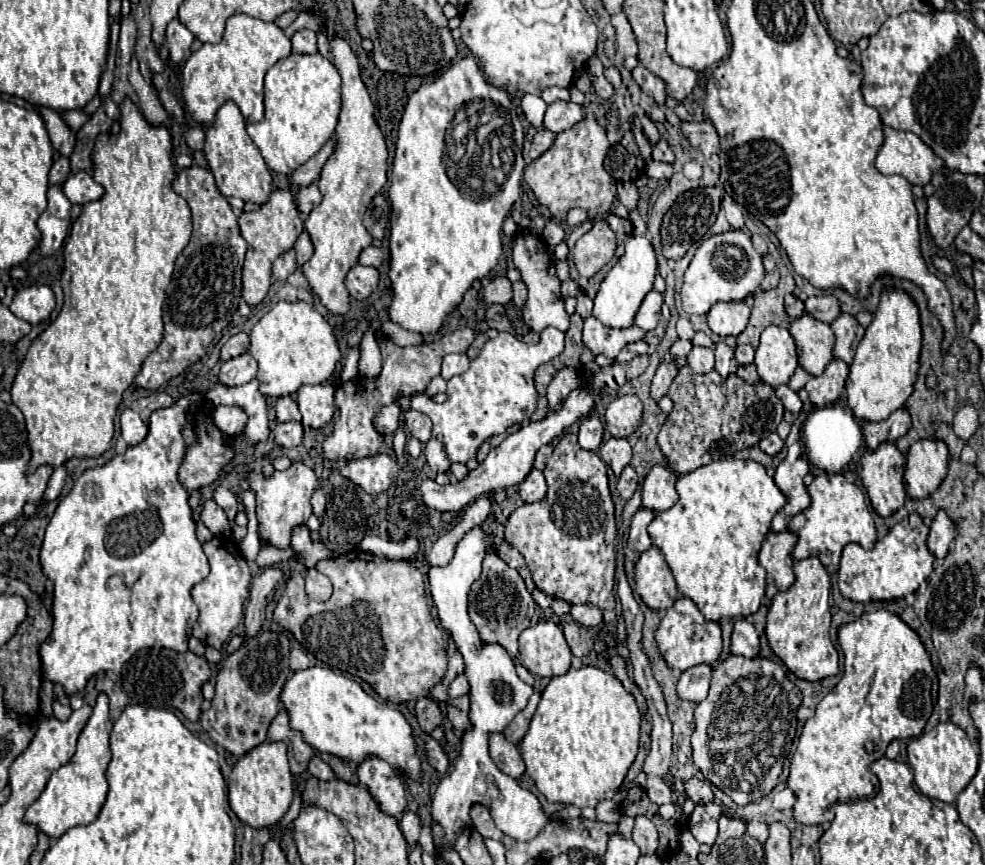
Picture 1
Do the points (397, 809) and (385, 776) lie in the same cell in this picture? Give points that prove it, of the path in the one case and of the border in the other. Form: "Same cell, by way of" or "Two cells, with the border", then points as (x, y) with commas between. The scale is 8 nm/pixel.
Same cell, by way of (383, 793)

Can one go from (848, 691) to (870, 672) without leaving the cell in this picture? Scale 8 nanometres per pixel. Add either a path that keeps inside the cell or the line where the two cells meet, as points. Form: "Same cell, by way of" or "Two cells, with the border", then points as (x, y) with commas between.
Same cell, by way of (842, 688)

